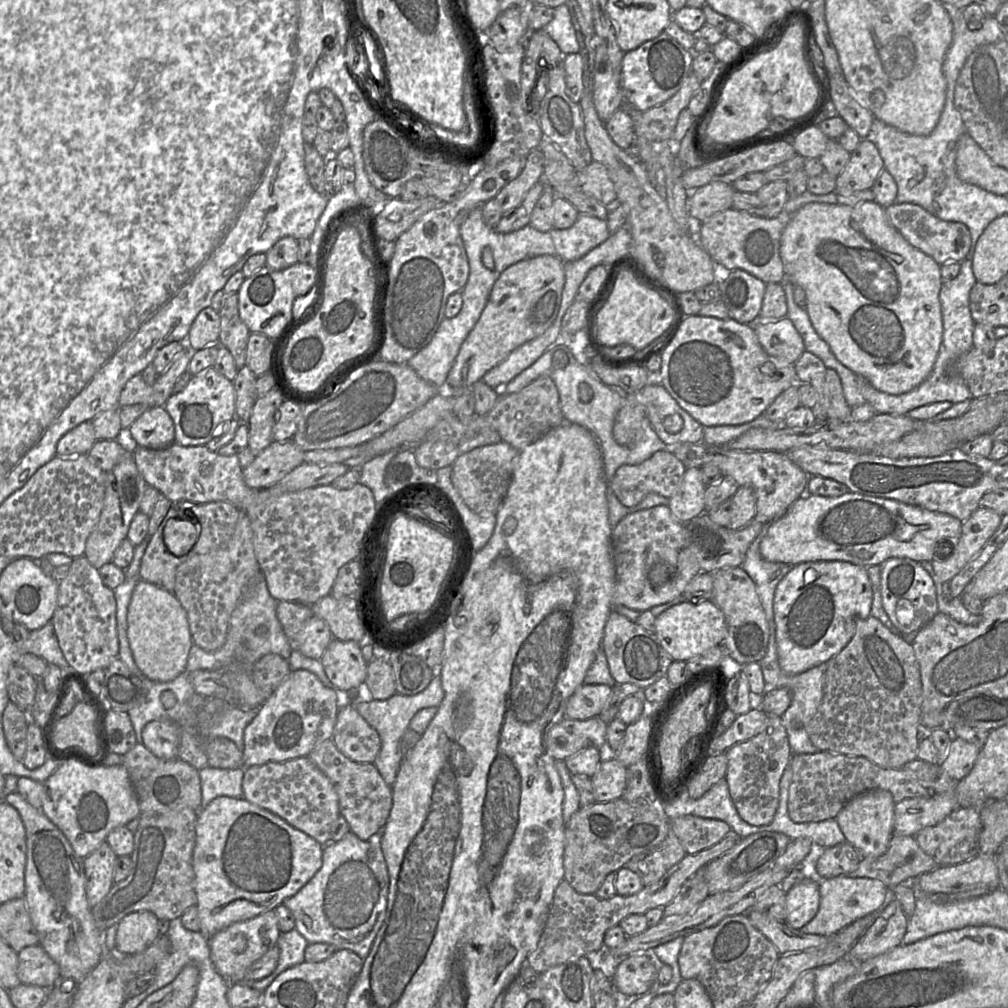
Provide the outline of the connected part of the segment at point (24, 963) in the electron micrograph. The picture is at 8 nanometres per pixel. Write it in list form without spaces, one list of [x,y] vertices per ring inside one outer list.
[[[40,945],[18,952],[17,975],[21,983],[50,989],[60,980],[59,966]]]

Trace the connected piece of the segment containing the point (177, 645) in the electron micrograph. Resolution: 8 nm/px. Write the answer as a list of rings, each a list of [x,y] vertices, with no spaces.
[[[140,579],[128,606],[127,637],[134,661],[144,677],[168,682],[184,671],[193,641],[187,612],[173,592]]]

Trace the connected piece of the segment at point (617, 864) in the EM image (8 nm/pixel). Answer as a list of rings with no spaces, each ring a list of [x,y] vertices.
[[[621,797],[580,807],[565,829],[564,879],[580,894],[595,894],[609,873],[617,872],[634,856],[661,844],[669,832],[670,819],[659,806],[657,800],[653,804],[631,805]]]

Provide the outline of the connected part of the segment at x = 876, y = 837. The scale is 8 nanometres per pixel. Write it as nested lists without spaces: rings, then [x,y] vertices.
[[[872,789],[853,797],[836,816],[846,841],[852,844],[862,857],[879,857],[888,850],[893,837],[895,803],[889,791]]]

